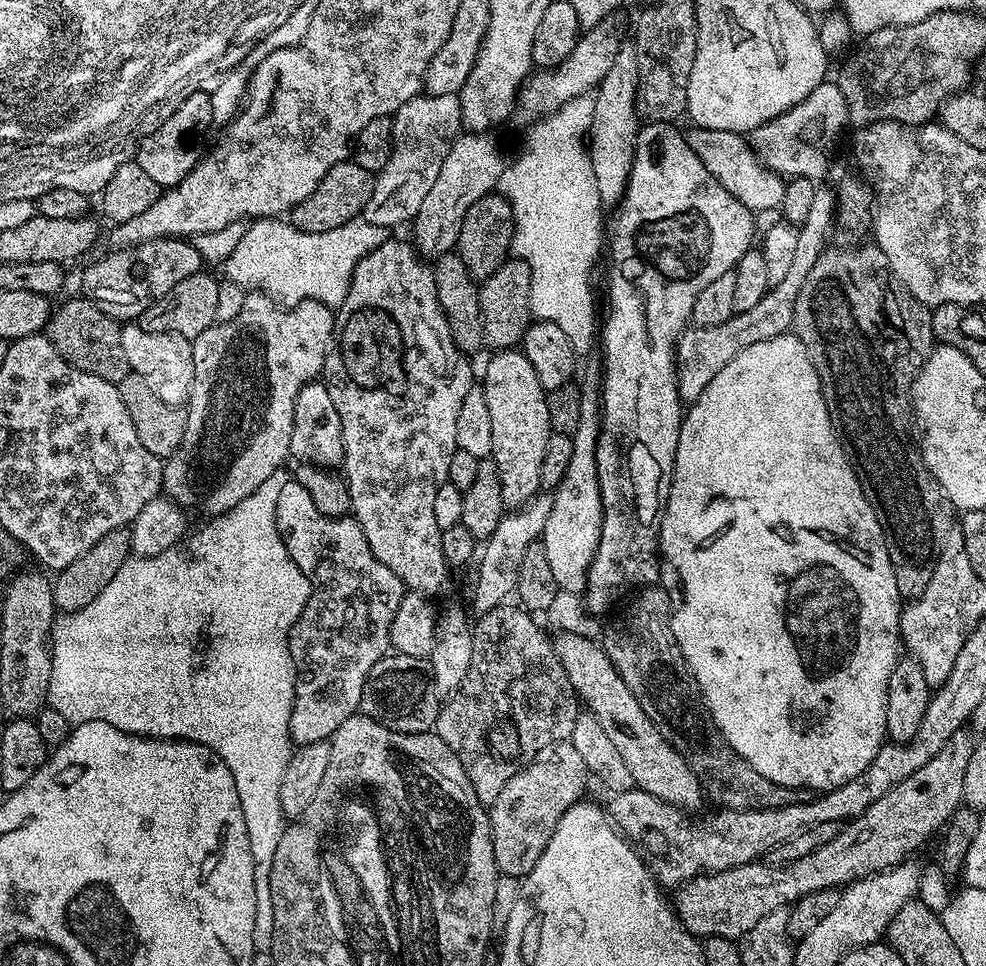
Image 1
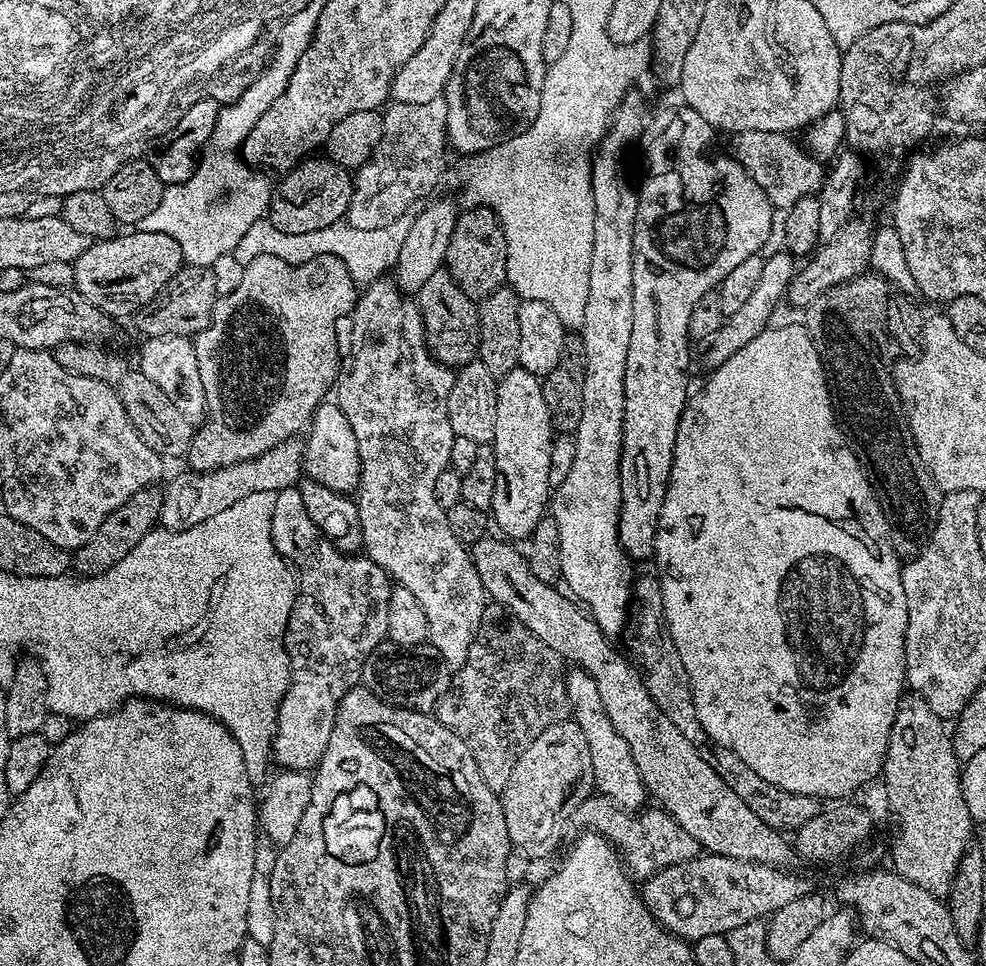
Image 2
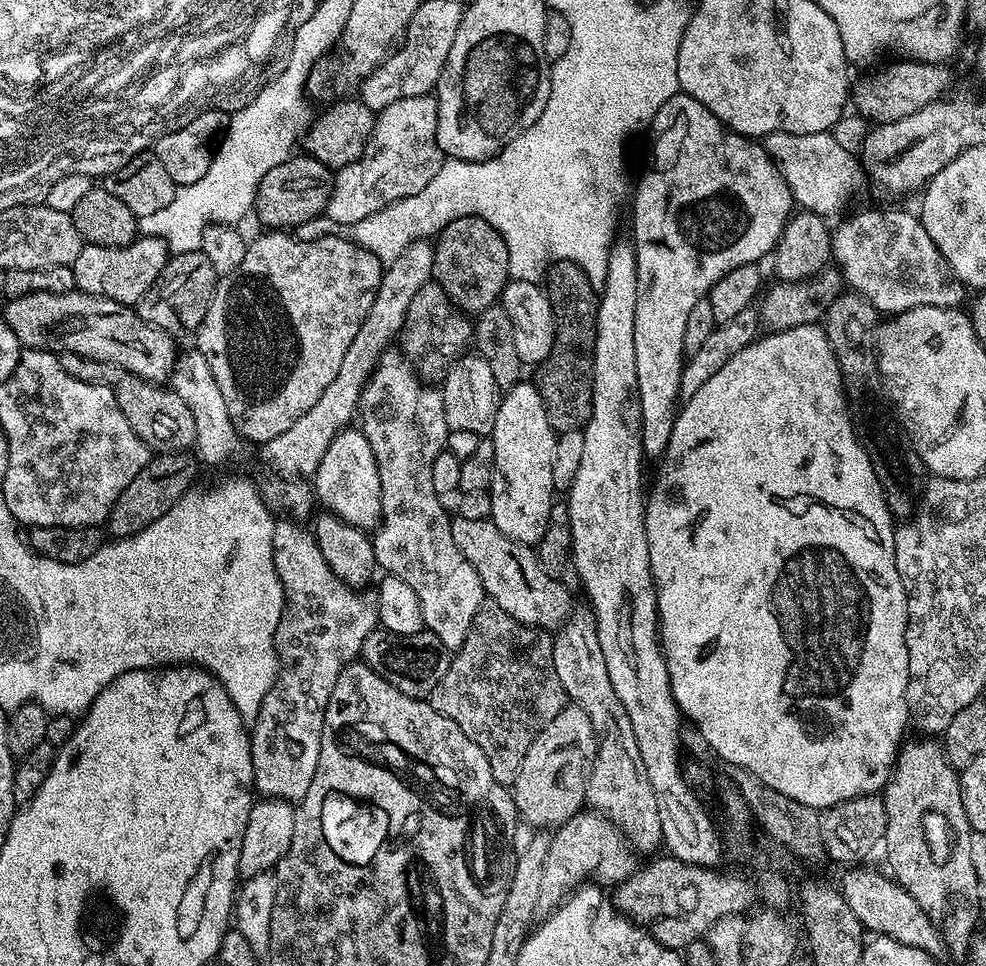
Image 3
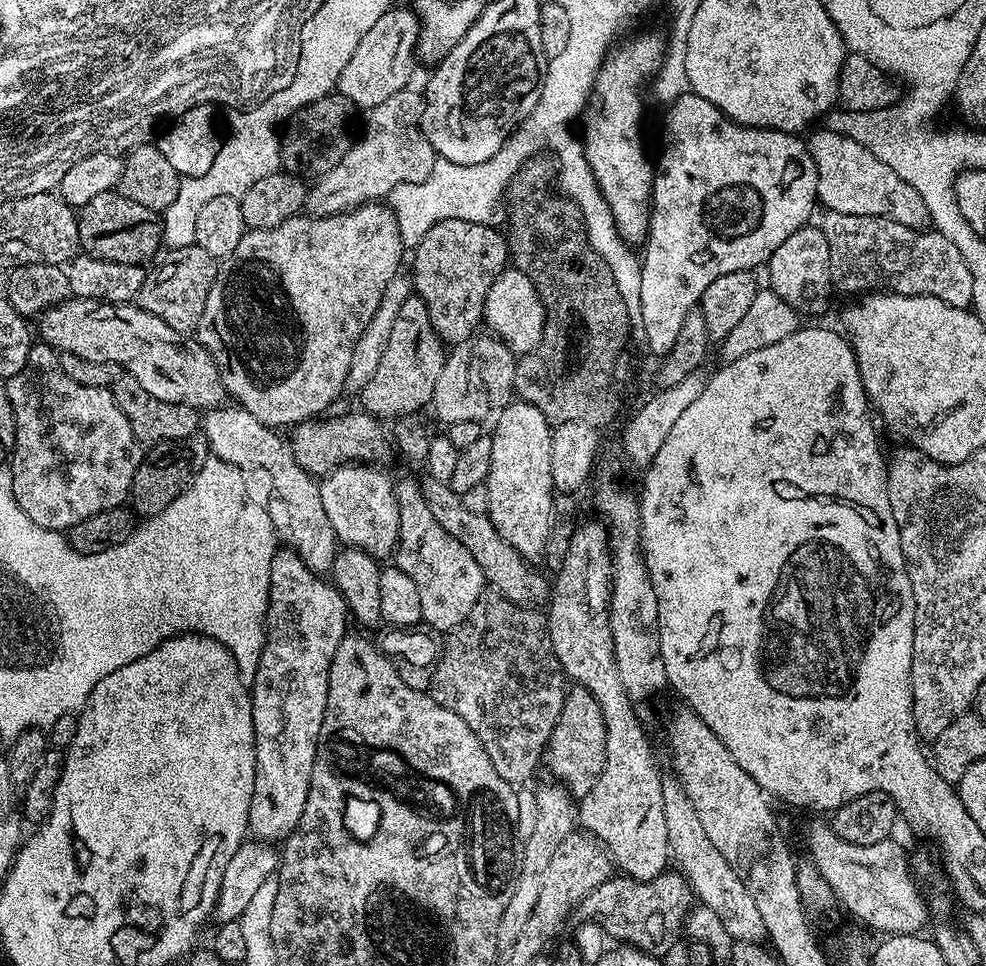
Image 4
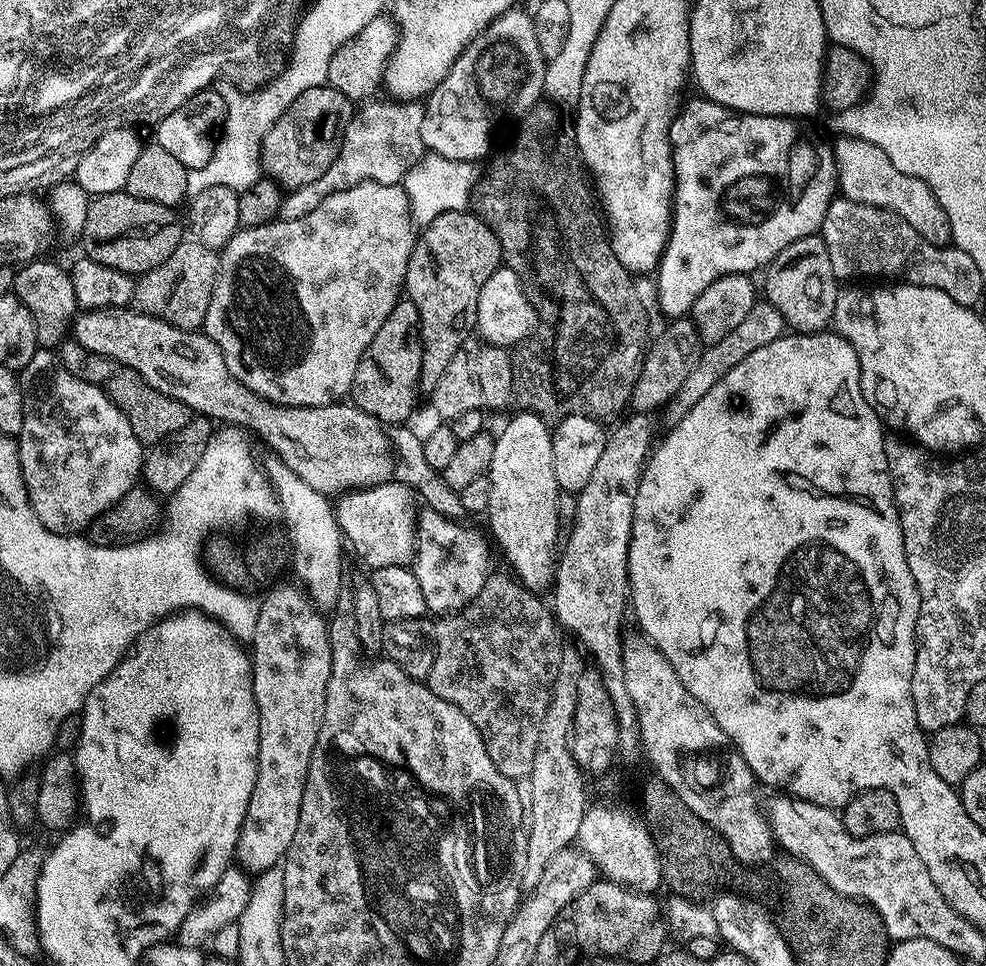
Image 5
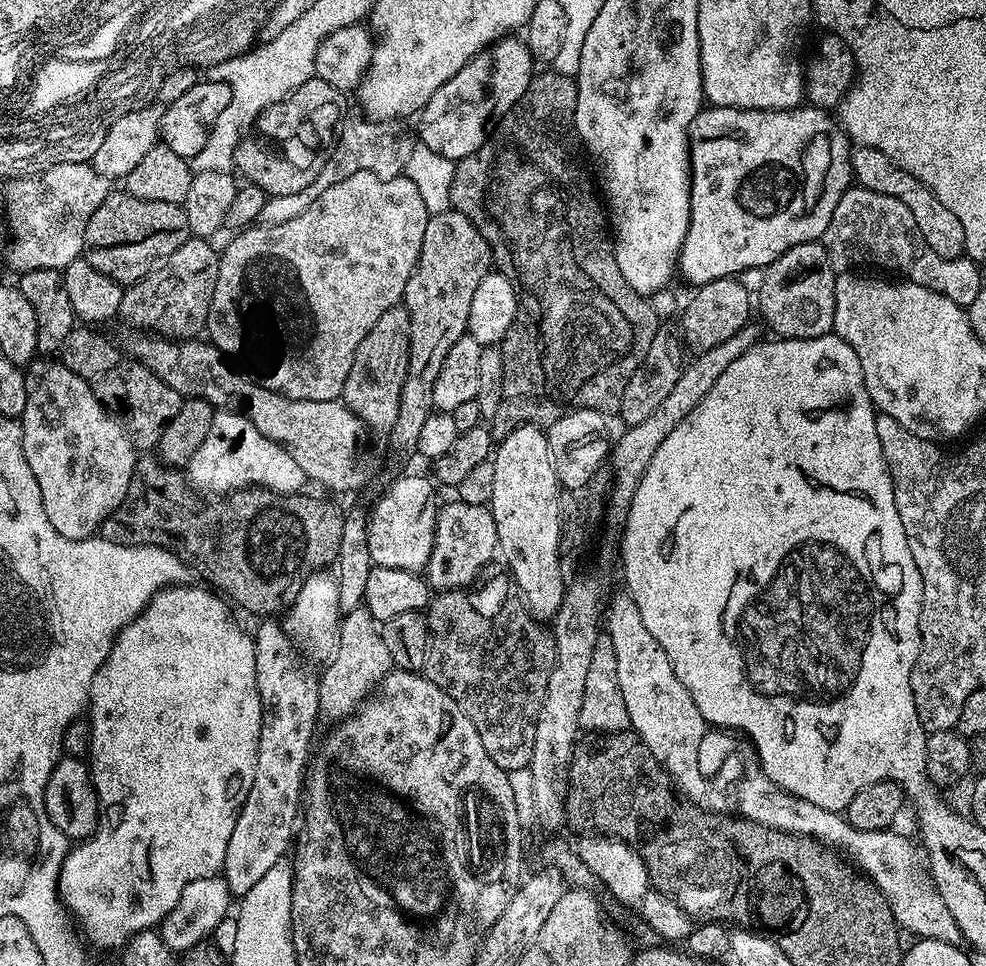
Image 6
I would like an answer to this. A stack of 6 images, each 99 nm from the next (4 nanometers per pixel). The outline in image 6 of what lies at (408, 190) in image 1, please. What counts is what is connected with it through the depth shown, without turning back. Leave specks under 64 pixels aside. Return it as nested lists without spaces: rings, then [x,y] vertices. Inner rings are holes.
[[[345,119],[341,123],[336,143],[332,146],[332,153],[329,154],[328,161],[320,167],[318,178],[314,178],[310,186],[298,190],[298,194],[267,197],[258,219],[260,224],[278,226],[278,222],[290,222],[290,218],[298,218],[298,214],[302,214],[302,210],[307,210],[325,190],[330,190],[334,182],[342,182],[342,178],[350,178],[350,174],[373,172],[389,180],[403,173],[406,162],[410,162],[410,154],[414,147],[413,133],[411,136],[403,128],[405,125],[398,120],[359,119]]]

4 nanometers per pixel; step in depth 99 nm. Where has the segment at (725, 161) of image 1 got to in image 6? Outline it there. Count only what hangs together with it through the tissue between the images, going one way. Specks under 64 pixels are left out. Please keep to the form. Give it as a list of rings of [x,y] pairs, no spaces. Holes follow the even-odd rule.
[[[857,147],[851,162],[852,175],[859,187],[898,198],[898,202],[902,202],[902,206],[914,214],[914,222],[918,222],[918,230],[922,230],[922,238],[926,238],[926,246],[930,246],[934,254],[942,254],[942,258],[947,260],[958,260],[965,255],[962,222],[958,222],[958,217],[951,210],[946,210],[942,202],[938,202],[938,198],[921,180],[893,164],[890,158],[886,158],[886,154],[882,154],[882,150]]]

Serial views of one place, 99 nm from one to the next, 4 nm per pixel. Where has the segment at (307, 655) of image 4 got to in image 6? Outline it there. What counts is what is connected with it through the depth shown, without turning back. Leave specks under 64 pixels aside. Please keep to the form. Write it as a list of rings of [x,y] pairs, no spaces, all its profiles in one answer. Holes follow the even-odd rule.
[[[276,618],[261,619],[259,623],[257,623],[260,625],[257,626],[256,632],[254,631],[254,639],[256,642],[256,685],[260,691],[260,701],[262,702],[262,710],[264,711],[264,725],[260,727],[260,737],[258,738],[258,766],[254,770],[254,786],[250,790],[250,794],[238,814],[238,822],[234,826],[234,834],[230,834],[230,842],[226,846],[226,858],[224,859],[224,867],[222,869],[223,879],[227,880],[228,888],[232,891],[233,897],[236,898],[245,896],[250,890],[250,886],[255,886],[255,884],[270,871],[270,866],[274,866],[274,862],[278,862],[278,858],[289,855],[290,849],[293,847],[294,837],[298,832],[298,821],[302,816],[302,793],[306,788],[306,773],[309,771],[310,757],[314,752],[314,744],[312,748],[312,731],[316,728],[316,720],[319,721],[321,719],[320,682],[317,673],[315,671],[312,673],[311,670],[300,661],[301,653],[298,651],[297,645],[294,643],[291,635],[286,631],[285,625],[281,623],[281,621],[279,624],[278,621],[279,619]]]

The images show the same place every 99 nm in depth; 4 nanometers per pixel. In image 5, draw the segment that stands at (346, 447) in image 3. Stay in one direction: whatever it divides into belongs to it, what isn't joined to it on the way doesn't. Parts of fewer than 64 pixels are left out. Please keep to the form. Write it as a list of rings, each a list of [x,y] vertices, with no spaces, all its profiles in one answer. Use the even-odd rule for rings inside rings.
[[[389,482],[353,488],[345,491],[335,501],[334,507],[343,539],[350,545],[351,551],[353,548],[368,563],[369,569],[407,565],[411,561],[416,546],[418,504],[413,489],[407,484]]]

